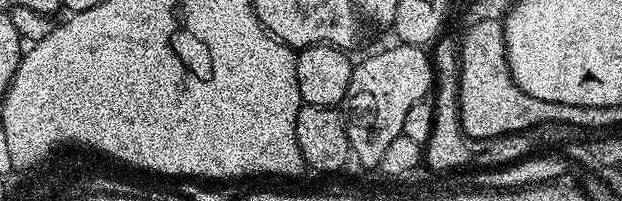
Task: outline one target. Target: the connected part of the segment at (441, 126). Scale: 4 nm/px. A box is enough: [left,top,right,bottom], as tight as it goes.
[422,34,577,173]

